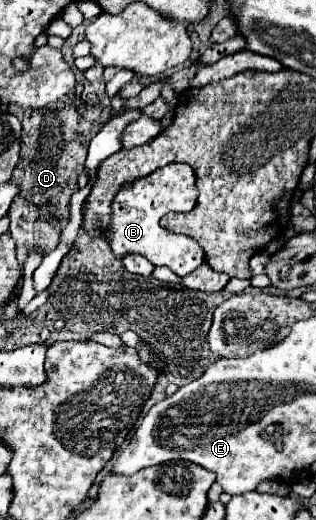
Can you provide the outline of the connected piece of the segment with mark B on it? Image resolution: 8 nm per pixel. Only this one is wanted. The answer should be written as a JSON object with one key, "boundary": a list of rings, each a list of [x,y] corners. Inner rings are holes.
{"boundary":[[[168,164],[164,168],[158,168],[150,176],[136,178],[136,182],[124,184],[116,194],[116,200],[112,200],[112,214],[106,230],[106,240],[112,252],[116,254],[116,258],[122,258],[124,254],[142,254],[154,266],[168,266],[178,276],[190,274],[204,262],[204,250],[196,240],[178,236],[162,228],[158,224],[158,218],[168,212],[188,212],[196,206],[196,202],[196,174],[188,164]]]}

